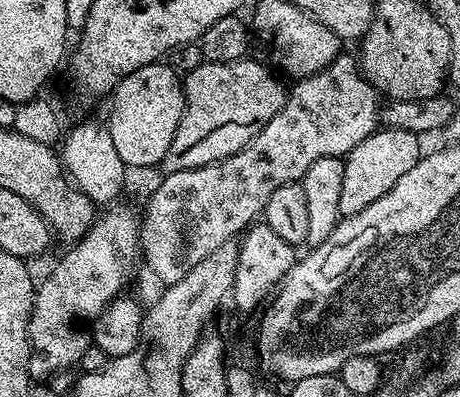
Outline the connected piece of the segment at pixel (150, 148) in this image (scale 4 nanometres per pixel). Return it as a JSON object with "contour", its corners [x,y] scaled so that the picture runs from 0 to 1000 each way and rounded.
{"contour":[[[348,154],[330,156],[267,199],[246,229],[241,254],[246,270],[237,277],[233,325],[259,403],[280,423],[339,421],[363,393],[402,277],[398,207],[385,179]]]}

